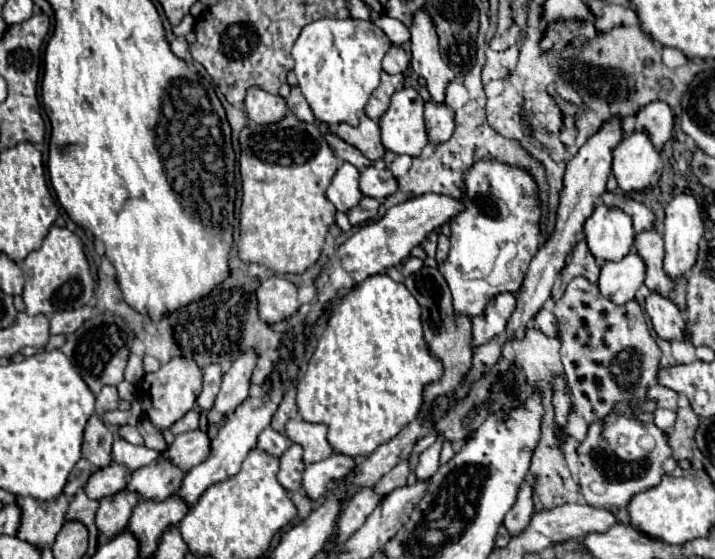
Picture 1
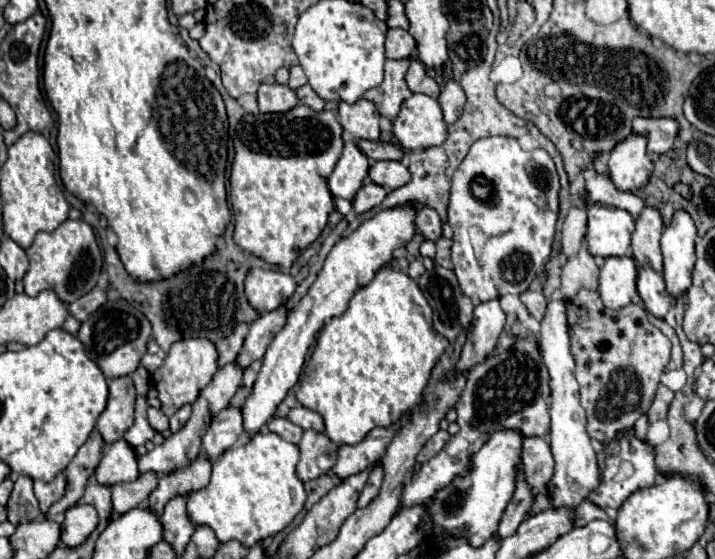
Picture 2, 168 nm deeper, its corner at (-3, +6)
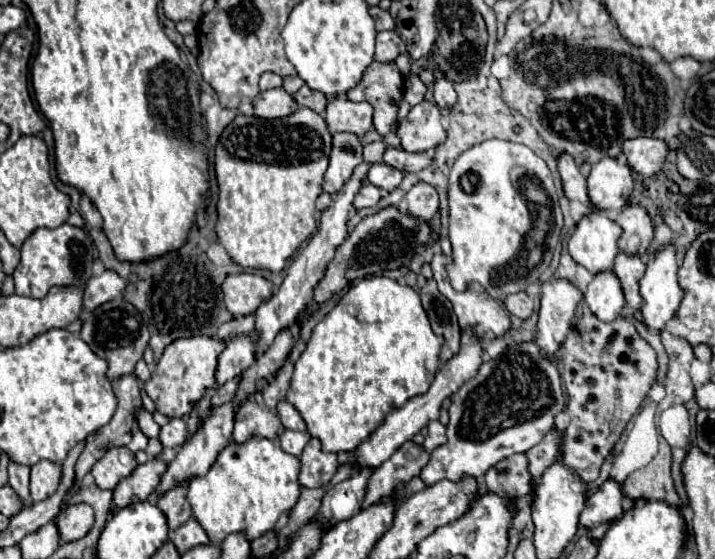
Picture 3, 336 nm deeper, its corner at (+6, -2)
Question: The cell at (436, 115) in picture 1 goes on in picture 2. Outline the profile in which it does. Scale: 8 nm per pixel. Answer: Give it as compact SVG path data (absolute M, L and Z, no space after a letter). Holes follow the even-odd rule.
M448 80L446 86L444 86L444 90L440 92L438 102L442 106L446 124L452 124L460 116L464 104L466 104L466 94L464 94L462 86L456 80Z

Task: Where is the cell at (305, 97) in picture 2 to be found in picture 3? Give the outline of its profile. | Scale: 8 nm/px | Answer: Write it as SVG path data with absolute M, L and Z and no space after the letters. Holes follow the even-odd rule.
M301 86L295 94L293 94L295 102L299 106L305 106L305 108L311 108L313 112L325 112L325 106L327 106L327 98L321 94L321 92L315 92L311 90L309 86Z

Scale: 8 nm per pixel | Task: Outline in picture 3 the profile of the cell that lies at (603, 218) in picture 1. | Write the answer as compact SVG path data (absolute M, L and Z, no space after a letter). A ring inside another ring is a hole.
M591 212L583 216L569 240L569 254L589 272L597 274L613 266L617 250L617 240L623 230L605 212Z

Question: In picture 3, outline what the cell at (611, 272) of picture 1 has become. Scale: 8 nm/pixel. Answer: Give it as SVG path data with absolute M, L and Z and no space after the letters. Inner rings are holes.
M613 270L595 274L583 298L589 310L603 322L611 322L617 316L621 316L621 310L625 306L625 296L619 286L619 278L615 276Z

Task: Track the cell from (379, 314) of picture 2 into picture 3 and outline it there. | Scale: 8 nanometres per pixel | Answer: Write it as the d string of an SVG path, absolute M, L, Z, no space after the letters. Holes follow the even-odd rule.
M385 276L363 278L353 284L337 306L313 328L307 348L295 362L287 402L303 416L307 432L321 440L323 452L355 450L391 410L401 408L409 398L429 390L439 370L441 346L443 338L433 334L419 294L413 288Z

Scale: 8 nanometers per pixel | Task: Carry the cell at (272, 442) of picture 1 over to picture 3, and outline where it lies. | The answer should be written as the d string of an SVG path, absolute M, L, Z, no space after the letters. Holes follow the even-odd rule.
M283 430L277 438L281 450L285 450L287 454L293 454L293 456L299 456L301 450L305 448L305 444L309 442L309 434L307 432L295 432L295 430Z

